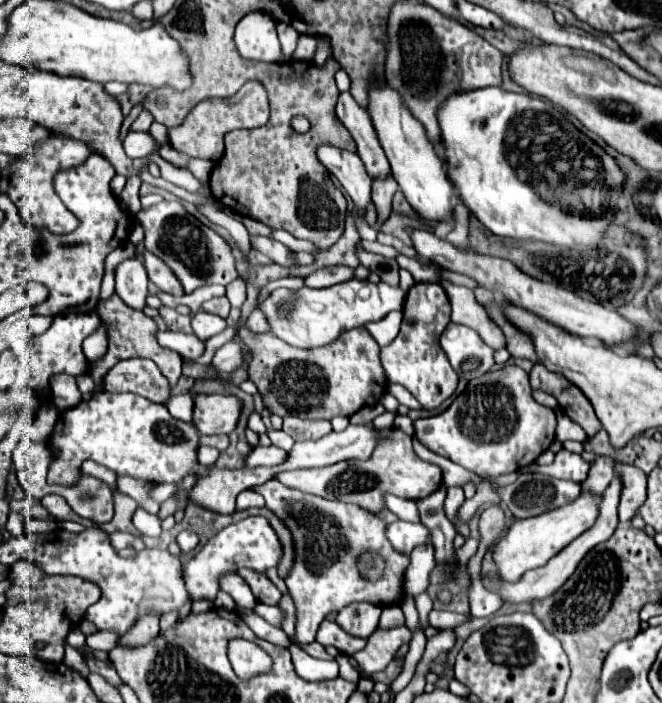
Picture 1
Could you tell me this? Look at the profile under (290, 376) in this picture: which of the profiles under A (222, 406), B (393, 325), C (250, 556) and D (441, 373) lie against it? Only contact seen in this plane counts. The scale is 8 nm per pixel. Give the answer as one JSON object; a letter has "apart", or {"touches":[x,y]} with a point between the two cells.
{"A":"apart","B":{"touches":[372,336]},"C":"apart","D":{"touches":[383,367]}}

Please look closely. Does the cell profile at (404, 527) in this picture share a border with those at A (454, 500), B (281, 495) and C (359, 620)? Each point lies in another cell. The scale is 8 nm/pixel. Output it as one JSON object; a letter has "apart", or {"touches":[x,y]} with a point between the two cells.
{"A":"apart","B":{"touches":[391,545]},"C":"apart"}

